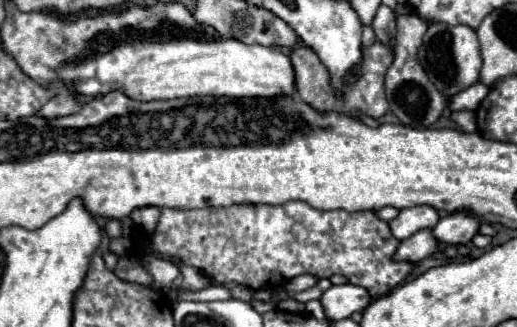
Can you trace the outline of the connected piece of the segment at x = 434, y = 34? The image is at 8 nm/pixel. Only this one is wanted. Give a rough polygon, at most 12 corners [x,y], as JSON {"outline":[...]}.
{"outline":[[431,24],[417,60],[449,100],[479,82],[469,26]]}

